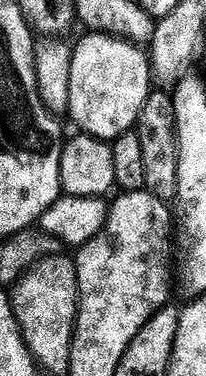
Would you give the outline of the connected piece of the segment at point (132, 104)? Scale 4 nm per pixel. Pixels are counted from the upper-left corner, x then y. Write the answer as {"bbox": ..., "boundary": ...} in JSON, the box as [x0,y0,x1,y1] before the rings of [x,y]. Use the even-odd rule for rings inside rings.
{"bbox":[69,32,153,143],"boundary":[[[88,32],[87,37],[74,46],[71,54],[71,78],[69,79],[69,117],[80,125],[82,132],[88,137],[97,137],[100,141],[111,143],[123,133],[132,132],[139,124],[141,107],[145,107],[145,99],[153,91],[151,80],[151,62],[148,54],[140,46],[129,41],[121,41],[117,37],[108,37],[106,33]]]}

